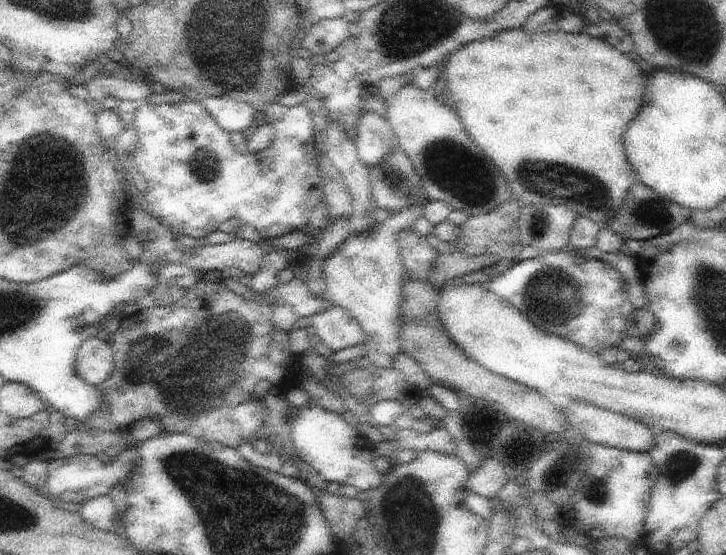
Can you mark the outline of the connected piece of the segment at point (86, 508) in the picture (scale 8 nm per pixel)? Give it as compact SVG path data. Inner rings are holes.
M97 496L93 500L87 500L81 510L81 518L85 518L91 526L103 530L103 532L113 532L119 530L119 518L117 518L117 506L113 504L111 496Z

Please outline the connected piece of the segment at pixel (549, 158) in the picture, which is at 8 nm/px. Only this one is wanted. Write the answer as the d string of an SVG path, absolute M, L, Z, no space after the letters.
M523 28L519 30L503 30L501 34L481 40L481 42L471 42L469 46L465 46L463 50L457 50L455 54L451 54L441 72L447 78L445 84L445 100L455 104L455 112L461 120L461 124L465 126L467 134L471 136L471 140L483 150L483 154L487 158L491 158L491 162L501 170L501 174L507 180L507 186L513 194L513 198L525 206L525 204L543 204L543 206L565 206L575 210L579 216L591 218L595 224L599 224L601 228L607 228L613 214L617 210L621 210L627 192L631 190L631 186L635 182L641 182L637 172L633 170L631 164L627 164L625 160L625 150L623 150L623 134L627 124L637 116L637 112L641 110L641 100L643 100L643 92L647 90L647 76L645 72L641 72L641 68L637 66L637 60L633 56L623 54L621 50L617 50L615 46L611 46L609 42L601 40L601 38L591 38L589 34L567 34L567 32L549 32L549 34L527 34Z

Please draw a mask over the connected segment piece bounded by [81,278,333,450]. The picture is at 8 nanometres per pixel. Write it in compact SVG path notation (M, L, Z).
M295 278L289 284L279 282L279 286L261 296L255 294L255 300L245 300L243 296L233 294L221 284L221 280L217 280L197 282L185 292L181 300L165 308L137 308L135 314L121 318L119 328L109 336L115 358L115 372L105 380L105 384L101 384L101 390L105 392L105 410L101 410L89 422L83 422L81 430L117 432L119 428L125 428L137 420L155 418L161 422L163 434L191 434L199 440L215 440L237 450L241 446L239 428L243 422L233 420L233 408L251 398L253 386L261 378L267 378L271 384L281 386L281 380L287 376L285 366L275 366L265 360L267 346L271 340L275 340L273 308L279 302L297 308L299 318L319 314L321 310L333 306L323 298L315 298L305 282Z

